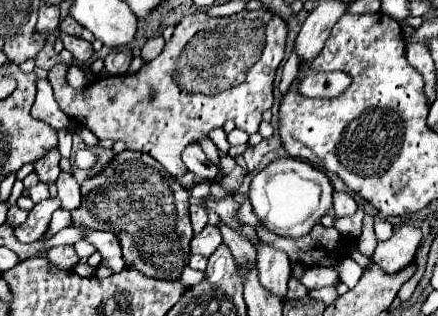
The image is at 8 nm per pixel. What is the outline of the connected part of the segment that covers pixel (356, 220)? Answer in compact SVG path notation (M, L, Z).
M358 208L356 214L352 216L346 216L346 218L338 218L338 230L342 230L346 236L352 236L352 238L358 238L360 232L362 232L362 218L364 218L364 210Z

